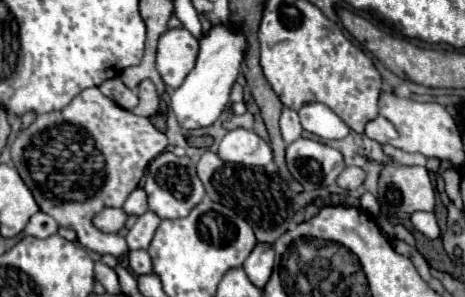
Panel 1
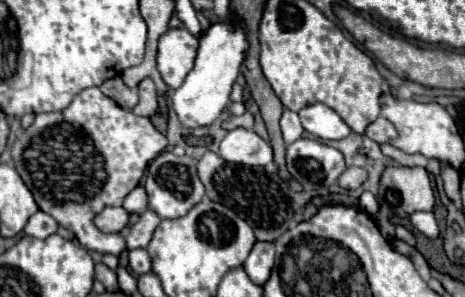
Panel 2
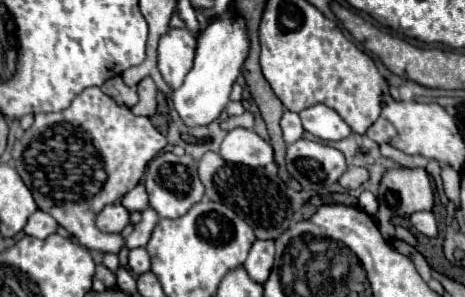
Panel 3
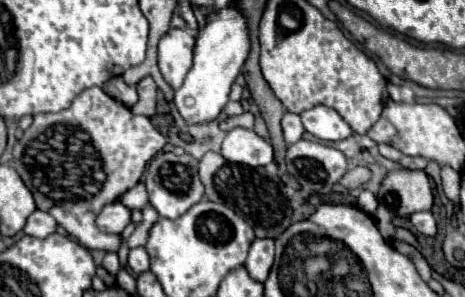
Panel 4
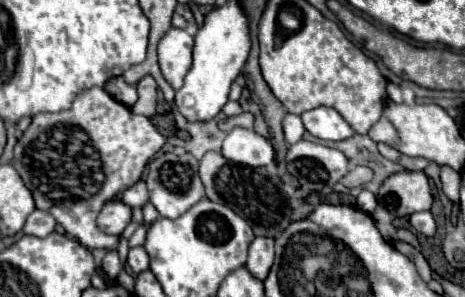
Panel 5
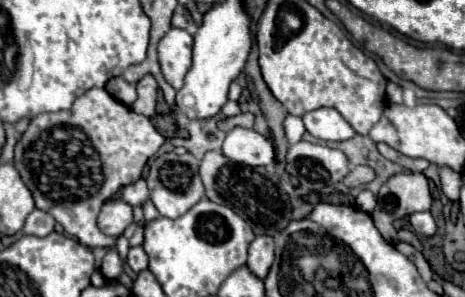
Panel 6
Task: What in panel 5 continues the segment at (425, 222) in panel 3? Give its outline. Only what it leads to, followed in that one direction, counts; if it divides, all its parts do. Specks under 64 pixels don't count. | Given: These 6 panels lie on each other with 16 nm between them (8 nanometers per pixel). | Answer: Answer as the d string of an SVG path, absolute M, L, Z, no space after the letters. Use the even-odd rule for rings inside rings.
M414 212L410 216L410 224L414 226L416 232L420 232L424 236L434 236L436 234L436 222L434 222L430 212Z

